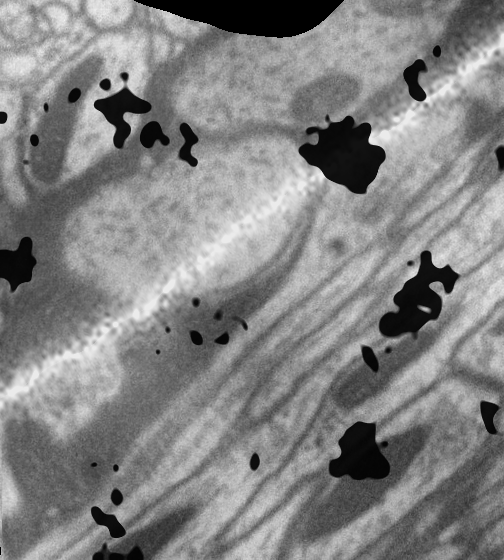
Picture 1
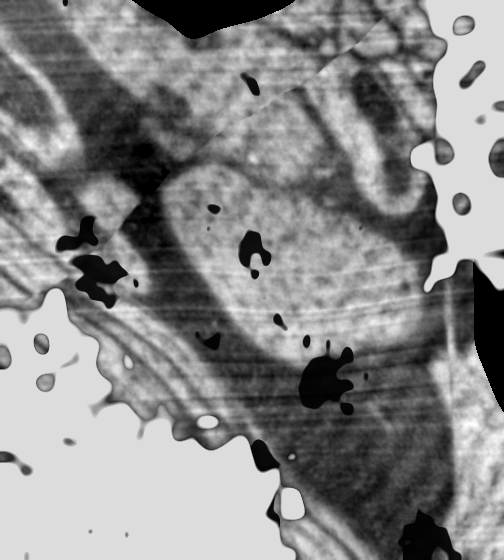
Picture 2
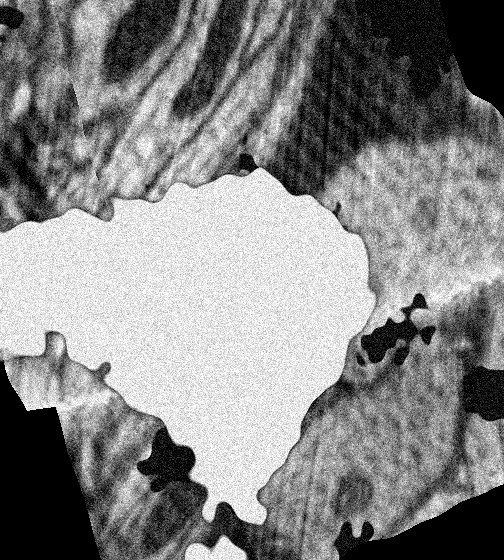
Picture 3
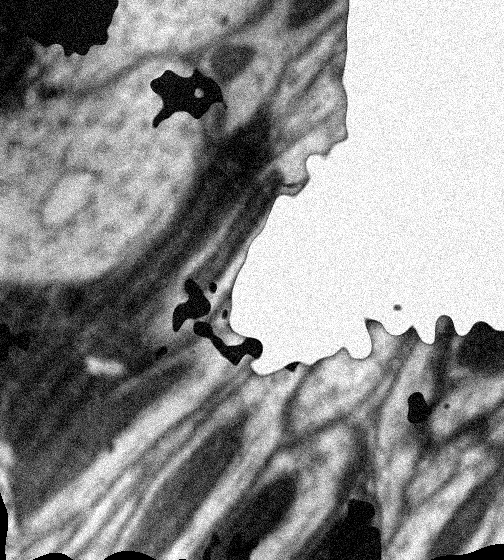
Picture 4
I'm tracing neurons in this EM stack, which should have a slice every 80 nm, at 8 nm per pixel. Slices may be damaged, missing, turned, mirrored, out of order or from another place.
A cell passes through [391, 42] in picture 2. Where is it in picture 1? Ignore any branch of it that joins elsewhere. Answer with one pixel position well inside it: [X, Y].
[110, 3]

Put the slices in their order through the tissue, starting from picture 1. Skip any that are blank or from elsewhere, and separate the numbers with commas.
1, 2, 3, 4

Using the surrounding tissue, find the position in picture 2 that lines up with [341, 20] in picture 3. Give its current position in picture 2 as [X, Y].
[341, 502]

